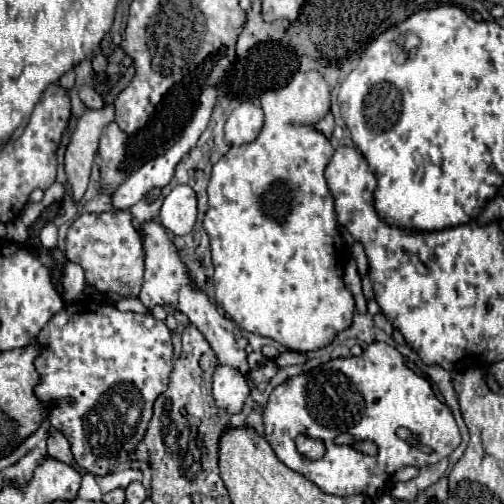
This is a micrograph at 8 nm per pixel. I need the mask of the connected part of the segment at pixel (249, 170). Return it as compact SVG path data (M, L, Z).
M308 71L308 73L296 73L294 79L282 87L282 89L272 89L266 91L260 97L260 105L264 111L264 127L258 135L256 141L240 145L240 147L230 147L230 151L214 165L212 169L212 177L210 177L210 185L208 185L208 199L210 199L210 209L208 215L204 217L204 229L208 227L208 237L210 237L210 247L212 247L212 263L214 263L214 289L216 289L216 301L218 305L222 305L222 309L236 321L236 325L240 329L246 329L250 333L256 333L260 337L270 337L274 341L278 341L280 345L284 345L290 351L298 351L298 353L308 353L308 351L316 351L322 349L326 345L330 345L334 341L334 337L348 329L352 325L352 317L354 317L354 297L352 293L346 289L344 285L344 255L346 255L346 245L342 239L342 233L338 229L338 219L336 219L336 211L334 211L334 197L326 185L324 179L324 167L326 167L326 159L330 157L330 149L326 149L326 137L314 129L314 118L321 120L328 109L330 109L330 89L328 83L324 81L324 77L318 71Z

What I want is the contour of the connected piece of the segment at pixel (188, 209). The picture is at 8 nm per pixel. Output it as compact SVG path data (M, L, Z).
M176 185L164 199L160 223L174 235L186 235L196 223L196 193L188 185Z

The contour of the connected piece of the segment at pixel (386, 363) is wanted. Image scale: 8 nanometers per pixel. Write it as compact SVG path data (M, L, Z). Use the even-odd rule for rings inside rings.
M378 341L368 345L360 357L344 357L344 359L328 361L328 363L324 363L324 367L316 367L310 373L296 375L292 379L288 379L286 383L278 385L274 389L274 393L270 395L270 401L264 409L264 427L266 427L266 431L264 431L266 441L272 445L276 457L284 465L288 465L292 471L304 475L306 479L310 479L314 485L324 489L324 493L332 493L338 497L348 497L348 495L356 495L356 493L364 493L366 497L376 497L388 487L392 475L398 469L402 469L406 465L414 465L414 467L434 465L442 457L448 457L460 445L460 431L452 417L452 411L446 403L438 401L438 397L432 391L430 381L426 377L414 373L410 367L406 367L404 357L398 349L394 349L388 343L378 343ZM398 427L406 427L412 433L416 433L420 437L420 443L430 447L432 453L422 453L420 449L402 441L396 435ZM298 433L306 433L310 437L322 439L326 443L326 455L316 461L300 455L296 449L296 443L294 443ZM340 433L350 433L356 439L374 441L378 445L378 455L368 457L356 449L344 449L344 445L334 445L334 437Z

